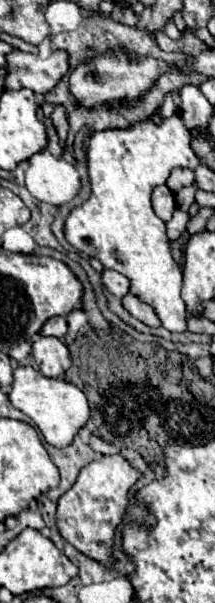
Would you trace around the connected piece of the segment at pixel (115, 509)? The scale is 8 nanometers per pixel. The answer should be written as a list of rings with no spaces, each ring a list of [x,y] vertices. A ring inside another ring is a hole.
[[[119,454],[97,456],[79,472],[77,482],[57,502],[57,528],[61,536],[85,556],[103,564],[111,564],[115,528],[123,520],[129,488],[137,482],[137,478],[139,472],[133,470],[129,462],[123,460]]]

